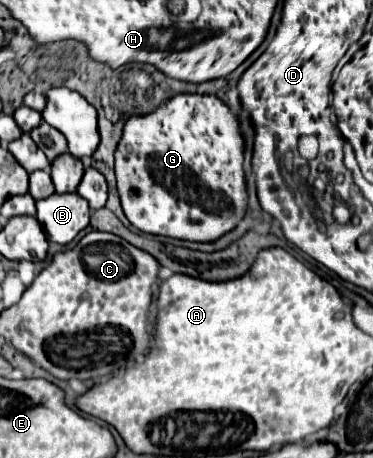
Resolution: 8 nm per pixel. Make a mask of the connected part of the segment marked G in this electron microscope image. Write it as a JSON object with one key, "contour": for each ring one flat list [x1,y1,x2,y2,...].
{"contour":[[176,93,176,95,172,95,172,99,160,103,160,107,156,111,146,113,146,115,132,115,126,121,126,125,124,125,124,135,122,135,120,143,118,143,116,163,114,163,116,183,118,183,118,193,120,193,124,215,142,233,166,235,166,237,174,237,174,239,182,239,182,241,212,243,212,241,220,239,222,235,226,235,228,231,232,231,244,219,244,215,246,215,246,209,248,209,248,189,246,189,246,175,244,175,244,167,242,165,244,165,244,137,240,133,238,117,230,111,230,107,226,107,224,101,220,101,216,95]]}

